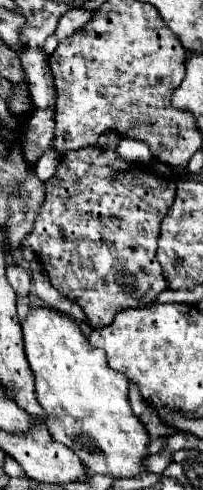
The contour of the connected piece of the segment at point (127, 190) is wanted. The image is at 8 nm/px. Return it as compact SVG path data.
M93 147L89 149L77 149L77 151L69 151L69 153L63 153L61 155L61 161L59 161L59 167L57 167L57 173L45 183L45 201L41 203L39 207L39 213L37 213L37 219L35 219L35 225L33 225L33 231L23 239L23 245L31 247L37 255L37 259L41 261L41 265L45 267L53 287L65 295L67 299L75 301L87 315L87 321L89 321L89 327L91 329L101 329L105 325L109 325L113 321L113 317L125 309L131 309L131 307L145 307L149 305L161 291L167 289L167 281L161 273L161 265L157 263L155 259L155 249L157 249L157 241L159 241L159 225L165 217L165 213L169 211L169 205L173 203L175 199L175 181L169 181L169 179L159 179L155 177L151 171L147 171L147 167L139 165L139 163L125 163L117 157L115 153L115 147L107 149L107 151L99 151Z

